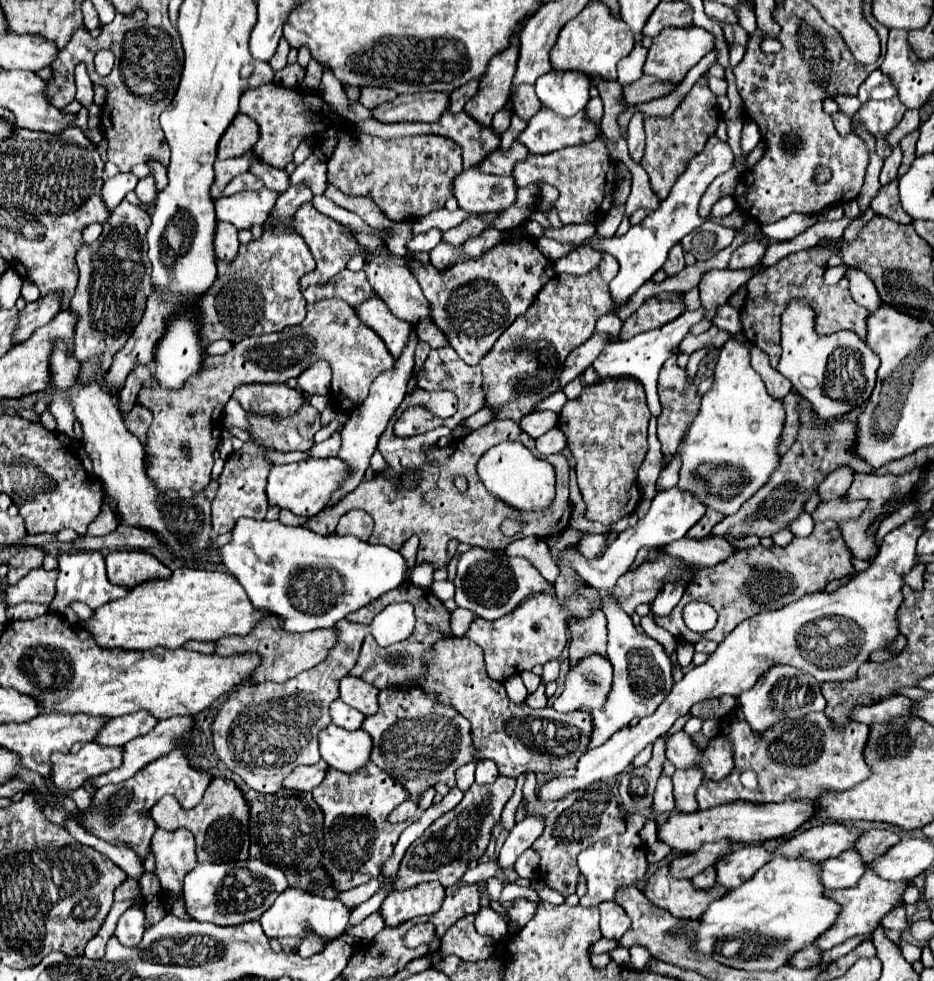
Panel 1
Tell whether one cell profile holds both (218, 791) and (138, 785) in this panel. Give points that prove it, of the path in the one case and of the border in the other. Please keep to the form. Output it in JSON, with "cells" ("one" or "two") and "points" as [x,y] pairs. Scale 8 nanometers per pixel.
{"cells":"two","points":[[150,813],[151,808],[163,796],[168,795],[174,796],[183,808],[194,808],[203,799],[205,790],[207,790],[214,777]]}

